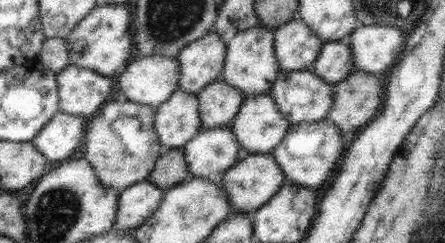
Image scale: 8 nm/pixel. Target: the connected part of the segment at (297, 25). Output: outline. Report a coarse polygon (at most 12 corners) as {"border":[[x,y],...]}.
{"border":[[298,17],[273,30],[282,71],[312,69],[323,44]]}

